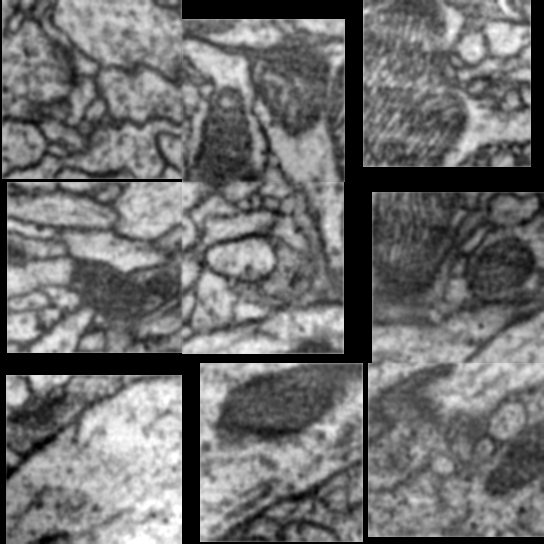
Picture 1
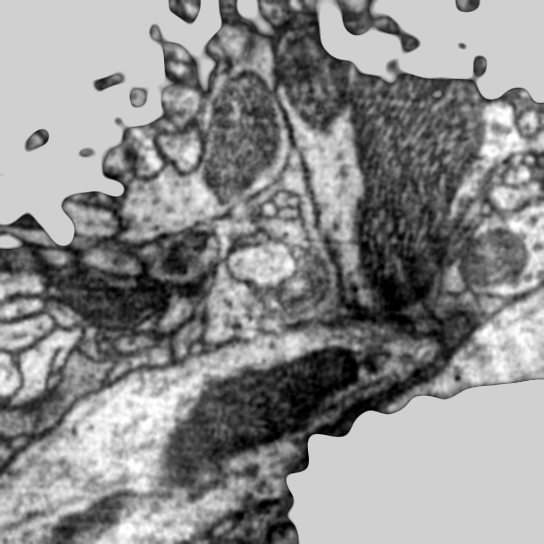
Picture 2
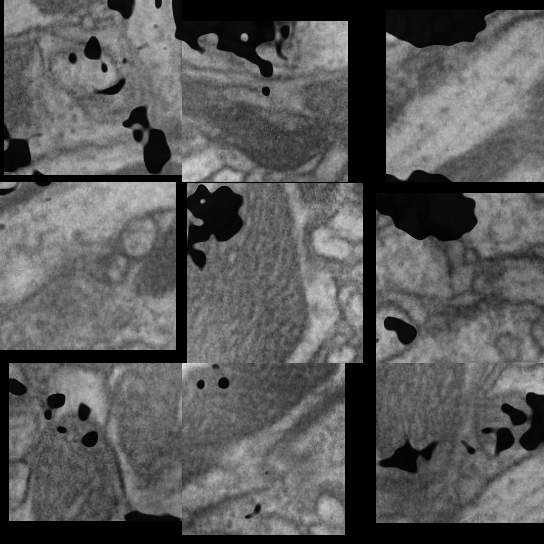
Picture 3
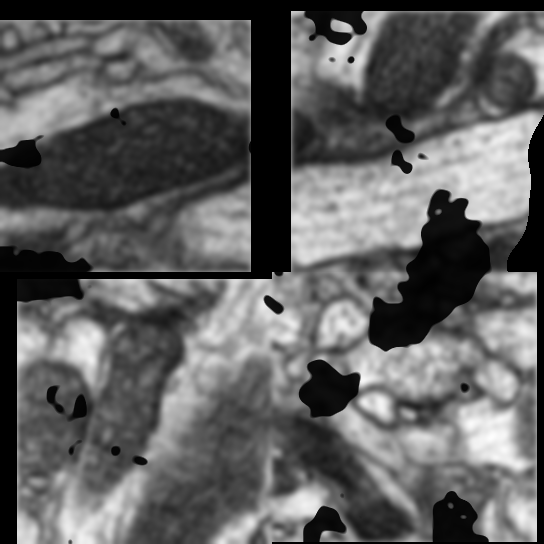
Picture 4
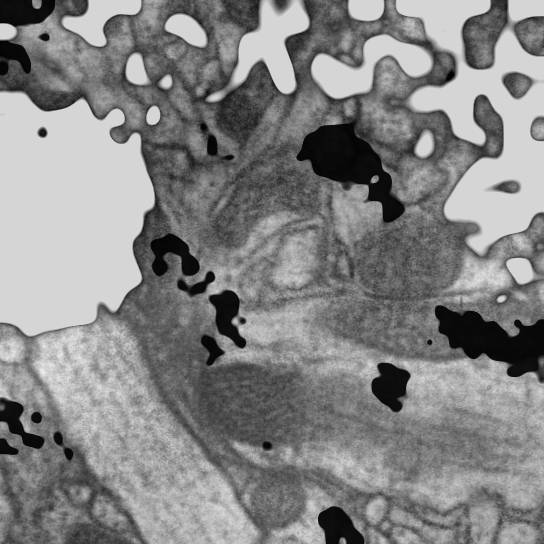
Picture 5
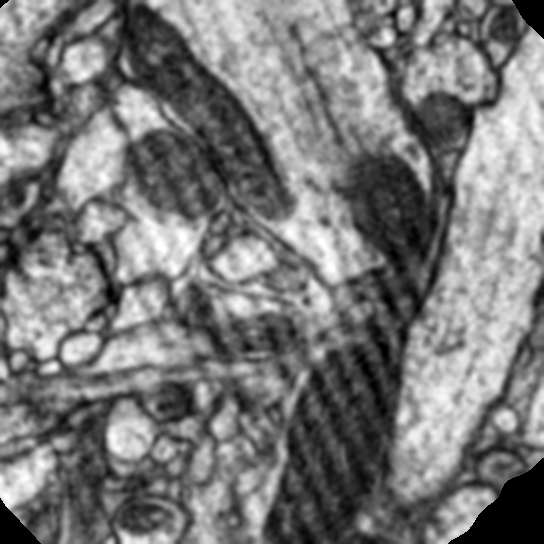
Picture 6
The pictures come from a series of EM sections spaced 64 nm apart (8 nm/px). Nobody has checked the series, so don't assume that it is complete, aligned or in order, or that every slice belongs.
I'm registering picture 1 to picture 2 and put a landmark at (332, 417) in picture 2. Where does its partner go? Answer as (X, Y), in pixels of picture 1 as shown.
(351, 415)

